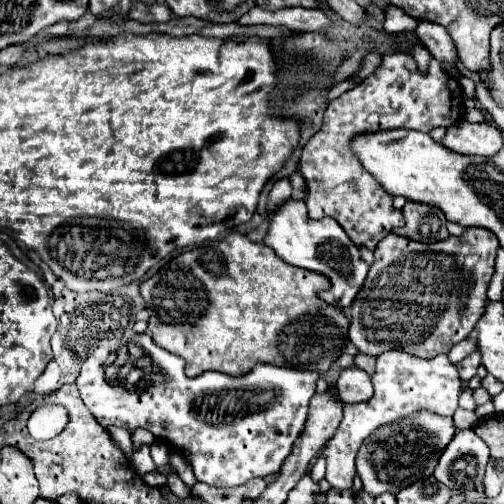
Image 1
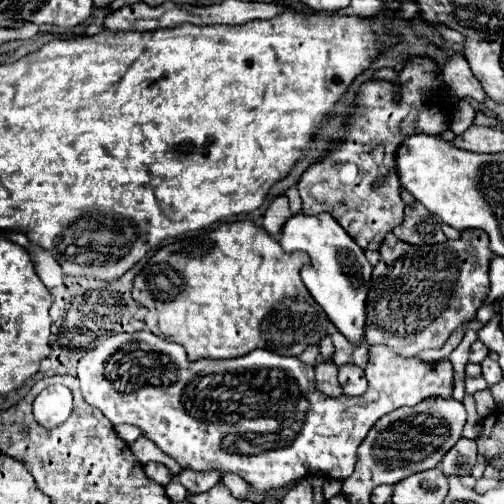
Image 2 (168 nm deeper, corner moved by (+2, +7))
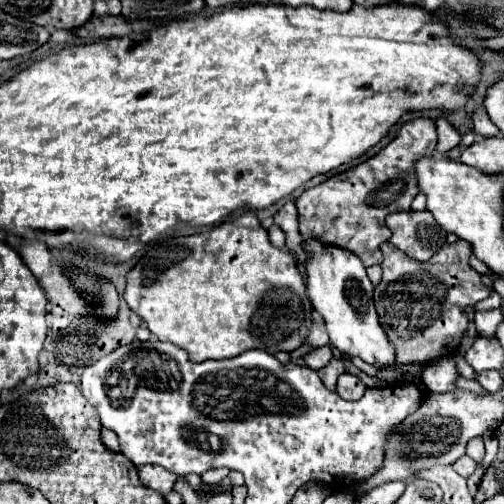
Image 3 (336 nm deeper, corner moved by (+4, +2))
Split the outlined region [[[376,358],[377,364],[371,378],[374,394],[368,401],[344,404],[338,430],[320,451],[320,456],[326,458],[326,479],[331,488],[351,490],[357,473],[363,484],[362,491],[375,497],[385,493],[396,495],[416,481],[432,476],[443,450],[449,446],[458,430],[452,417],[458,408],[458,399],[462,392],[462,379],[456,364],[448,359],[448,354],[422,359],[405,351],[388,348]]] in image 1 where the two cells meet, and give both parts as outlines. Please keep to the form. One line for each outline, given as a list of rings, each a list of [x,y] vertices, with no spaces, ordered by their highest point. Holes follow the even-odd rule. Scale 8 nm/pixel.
[[[397,349],[385,350],[376,356],[377,364],[372,375],[374,394],[368,401],[344,404],[338,430],[320,451],[326,458],[326,479],[335,490],[351,490],[356,475],[356,455],[365,439],[377,428],[424,410],[452,418],[458,408],[462,379],[451,363],[448,354],[422,359]]]
[[[420,410],[373,431],[356,455],[356,473],[361,478],[362,491],[375,497],[385,493],[396,495],[416,481],[432,476],[443,450],[458,430],[453,422],[450,417]]]

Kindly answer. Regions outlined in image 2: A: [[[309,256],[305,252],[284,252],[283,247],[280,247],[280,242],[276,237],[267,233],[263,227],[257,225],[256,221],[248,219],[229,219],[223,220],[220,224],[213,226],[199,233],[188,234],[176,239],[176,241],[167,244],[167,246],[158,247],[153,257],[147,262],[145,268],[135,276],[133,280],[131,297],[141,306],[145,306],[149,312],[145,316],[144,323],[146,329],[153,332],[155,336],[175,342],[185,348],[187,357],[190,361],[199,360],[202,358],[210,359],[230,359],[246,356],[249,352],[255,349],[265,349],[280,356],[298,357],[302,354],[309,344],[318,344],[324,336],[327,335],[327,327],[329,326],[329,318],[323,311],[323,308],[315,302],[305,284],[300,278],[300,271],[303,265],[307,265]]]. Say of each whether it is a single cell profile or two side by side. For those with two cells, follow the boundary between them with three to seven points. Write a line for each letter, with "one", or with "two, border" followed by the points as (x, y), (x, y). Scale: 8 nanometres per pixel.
A: one

